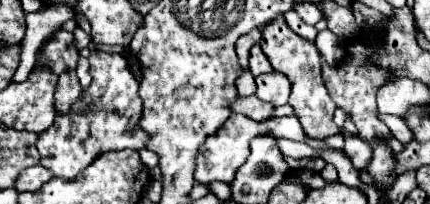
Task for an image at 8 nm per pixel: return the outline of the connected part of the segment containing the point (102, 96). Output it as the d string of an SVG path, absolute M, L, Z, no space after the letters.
M100 50L90 52L92 84L82 92L78 102L66 116L56 116L54 126L38 134L40 164L52 170L54 176L74 178L82 172L98 154L108 150L144 148L146 134L140 130L138 120L142 116L142 100L138 94L138 82L132 76L128 62L120 54L108 54Z

